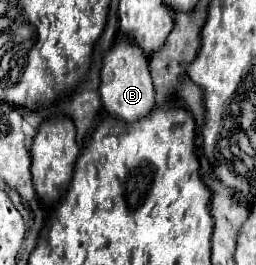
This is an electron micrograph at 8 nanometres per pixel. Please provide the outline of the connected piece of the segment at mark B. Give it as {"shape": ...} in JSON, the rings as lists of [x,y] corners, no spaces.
{"shape":[[[123,37],[115,41],[111,51],[107,51],[103,57],[99,93],[103,99],[103,107],[111,115],[127,123],[133,123],[135,119],[145,117],[155,107],[155,89],[153,89],[153,81],[149,75],[149,57],[141,53],[139,45],[133,45],[133,41],[123,39]]]}

